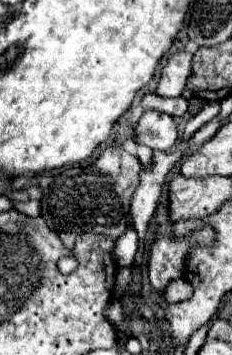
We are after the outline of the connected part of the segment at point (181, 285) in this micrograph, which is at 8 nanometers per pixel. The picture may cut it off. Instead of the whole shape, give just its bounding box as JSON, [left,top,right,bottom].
[163,279,193,303]

